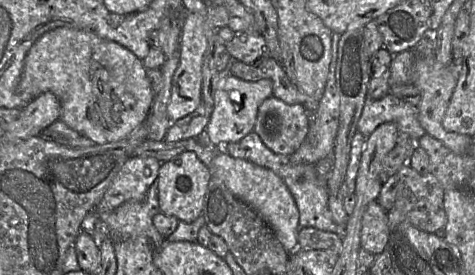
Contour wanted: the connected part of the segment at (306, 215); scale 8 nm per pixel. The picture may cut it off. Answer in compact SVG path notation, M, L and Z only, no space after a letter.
M255 131L250 132L241 139L240 144L247 151L247 160L249 162L272 170L285 182L298 207L300 227L313 227L340 236L344 235L345 226L338 225L332 220L332 214L328 208L328 190L325 180L321 180L318 176L315 164L296 164L291 161L290 155L274 153L264 145Z

